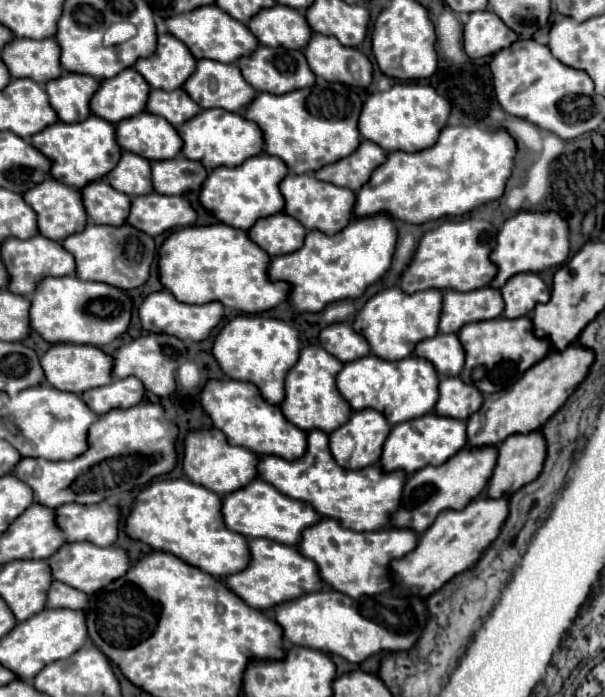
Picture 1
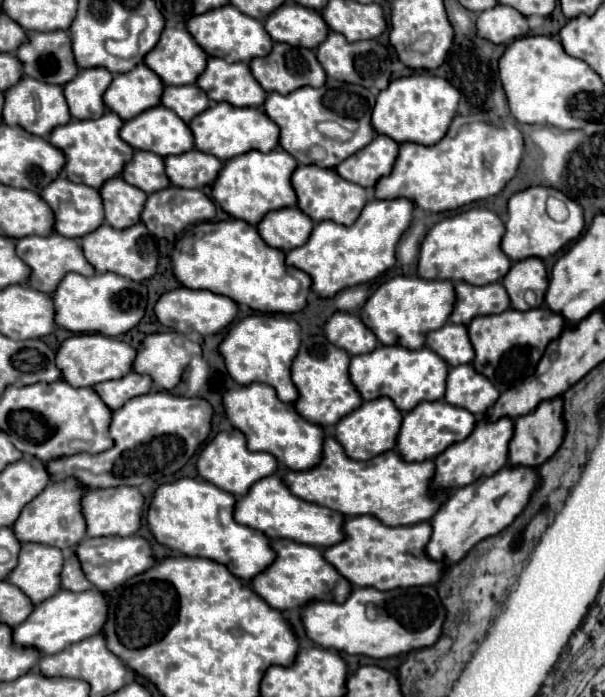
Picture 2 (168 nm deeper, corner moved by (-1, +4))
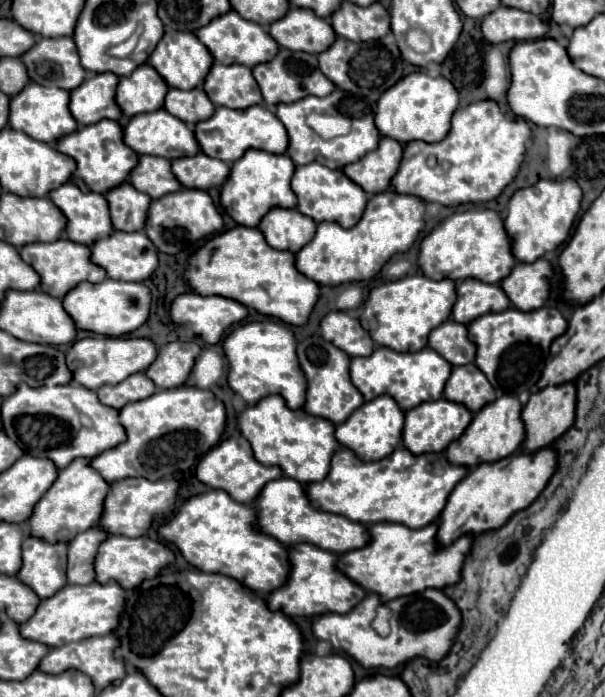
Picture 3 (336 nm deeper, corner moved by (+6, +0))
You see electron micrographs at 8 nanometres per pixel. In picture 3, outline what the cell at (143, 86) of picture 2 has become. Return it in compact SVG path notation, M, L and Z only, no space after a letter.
M142 64L126 78L120 78L116 88L116 104L122 110L122 116L132 118L142 112L160 110L168 86L164 78L150 66Z

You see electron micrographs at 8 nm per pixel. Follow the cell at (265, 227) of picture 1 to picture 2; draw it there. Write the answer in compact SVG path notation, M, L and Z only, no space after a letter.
M297 206L269 212L257 226L261 238L283 252L299 248L307 242L315 222Z

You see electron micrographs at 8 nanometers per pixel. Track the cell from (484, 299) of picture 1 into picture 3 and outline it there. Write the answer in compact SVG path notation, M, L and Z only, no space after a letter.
M464 280L456 286L458 300L452 308L452 320L460 324L470 324L474 318L486 312L502 312L510 306L508 296L496 284L486 284L480 280Z

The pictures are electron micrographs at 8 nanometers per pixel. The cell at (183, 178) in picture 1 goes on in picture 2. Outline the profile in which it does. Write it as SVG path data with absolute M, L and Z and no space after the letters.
M189 150L179 156L165 158L165 170L173 186L181 188L203 188L215 182L223 162L213 154Z

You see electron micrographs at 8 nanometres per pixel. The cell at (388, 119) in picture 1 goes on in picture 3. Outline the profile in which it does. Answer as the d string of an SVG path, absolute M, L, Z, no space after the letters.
M412 72L400 84L388 88L378 100L376 112L376 128L382 136L388 136L400 144L408 144L412 140L422 142L440 142L450 130L450 118L458 108L458 92L450 80L438 76L432 78L426 72Z

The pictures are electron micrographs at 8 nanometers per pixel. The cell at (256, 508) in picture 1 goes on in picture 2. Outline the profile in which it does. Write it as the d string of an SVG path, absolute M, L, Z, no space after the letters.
M279 474L259 480L257 484L251 486L247 496L237 500L235 520L239 524L245 524L249 528L263 532L271 540L289 538L289 540L319 546L319 548L335 546L345 538L345 532L343 532L345 516L341 512L335 512L331 508L297 498L295 494L291 494L291 490L287 488L287 484L283 482L283 478Z

